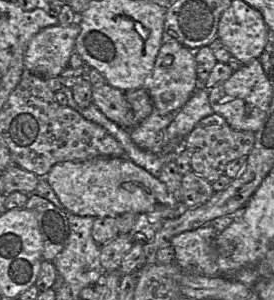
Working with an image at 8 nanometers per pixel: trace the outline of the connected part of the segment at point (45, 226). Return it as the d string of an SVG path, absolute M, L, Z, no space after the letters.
M26 194L26 208L36 217L43 240L42 257L52 262L63 250L69 235L67 215L49 200L36 194Z

